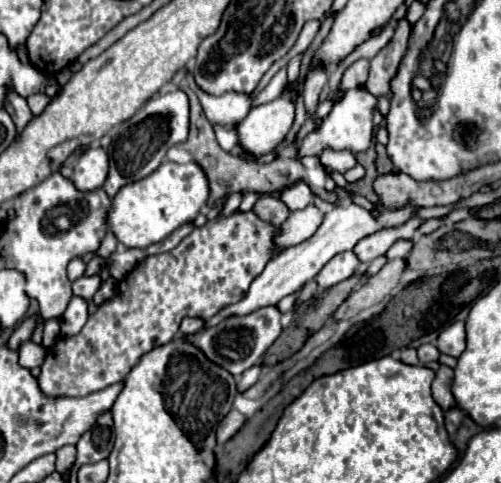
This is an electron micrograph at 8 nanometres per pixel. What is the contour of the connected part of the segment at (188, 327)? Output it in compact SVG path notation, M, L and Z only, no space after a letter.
M186 318L180 324L180 332L182 334L196 334L202 330L202 320L200 318Z

